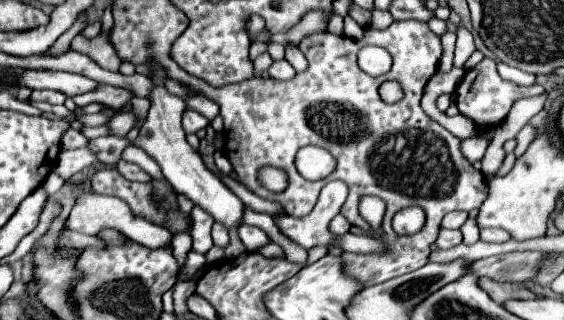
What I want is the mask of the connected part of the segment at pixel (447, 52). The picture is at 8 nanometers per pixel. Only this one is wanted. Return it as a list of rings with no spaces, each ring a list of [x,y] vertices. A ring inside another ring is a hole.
[[[446,33],[446,35],[442,37],[440,71],[450,71],[450,67],[453,67],[454,41],[456,41],[456,35],[454,35],[454,33]]]

